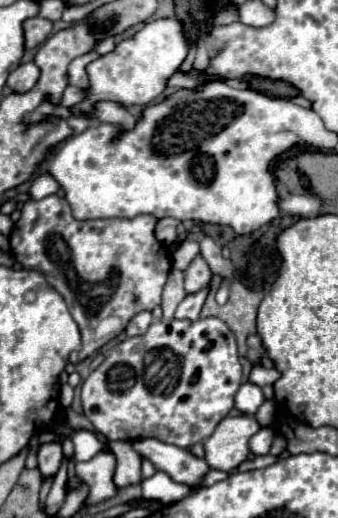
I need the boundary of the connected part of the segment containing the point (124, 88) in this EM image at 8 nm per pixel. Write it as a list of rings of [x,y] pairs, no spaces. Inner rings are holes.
[[[176,19],[152,21],[144,25],[144,29],[138,31],[132,39],[118,43],[114,53],[102,55],[98,61],[92,61],[88,65],[90,97],[78,103],[74,111],[92,117],[92,105],[100,99],[112,99],[122,105],[148,105],[164,91],[166,79],[176,73],[186,55],[188,55],[188,43],[182,33],[182,25]]]

